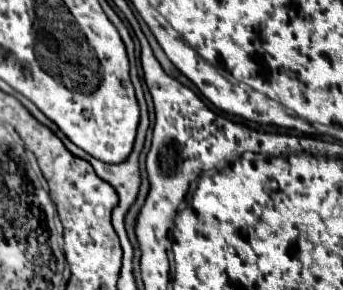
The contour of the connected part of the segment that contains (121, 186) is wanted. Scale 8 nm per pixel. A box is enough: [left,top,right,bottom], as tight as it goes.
[62,138,140,202]

